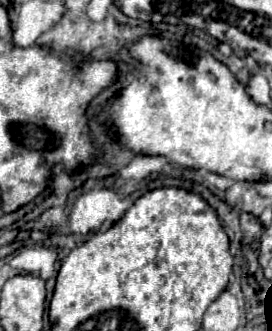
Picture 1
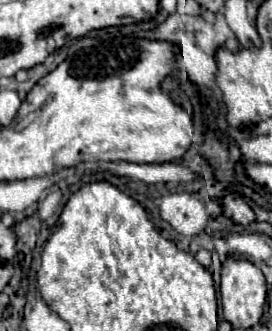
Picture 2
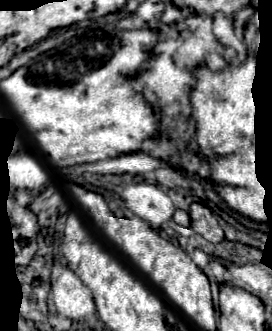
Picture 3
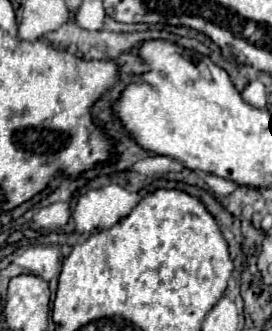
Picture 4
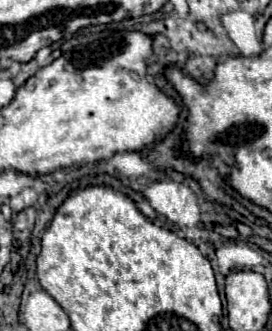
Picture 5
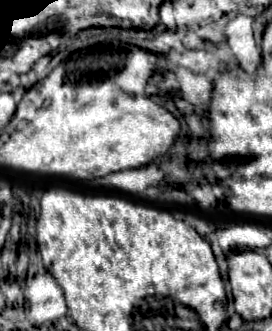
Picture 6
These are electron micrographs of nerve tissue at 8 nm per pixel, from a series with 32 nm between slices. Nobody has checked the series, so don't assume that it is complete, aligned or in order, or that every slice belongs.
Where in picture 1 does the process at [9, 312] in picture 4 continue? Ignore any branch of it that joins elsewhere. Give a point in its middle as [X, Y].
[21, 310]

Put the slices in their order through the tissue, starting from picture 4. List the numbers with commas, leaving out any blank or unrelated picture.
4, 1, 5, 6, 2, 3

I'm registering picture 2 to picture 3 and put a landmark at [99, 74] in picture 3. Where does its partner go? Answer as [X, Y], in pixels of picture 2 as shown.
[135, 75]

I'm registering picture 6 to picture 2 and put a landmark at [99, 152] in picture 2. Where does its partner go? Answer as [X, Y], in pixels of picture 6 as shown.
[94, 168]

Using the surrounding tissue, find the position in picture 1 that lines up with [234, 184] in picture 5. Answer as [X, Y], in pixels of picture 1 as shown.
[36, 187]

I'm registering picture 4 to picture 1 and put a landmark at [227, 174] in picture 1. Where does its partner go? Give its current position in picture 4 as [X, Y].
[228, 176]

